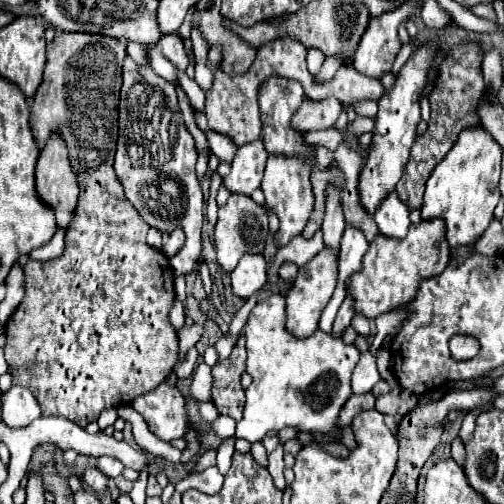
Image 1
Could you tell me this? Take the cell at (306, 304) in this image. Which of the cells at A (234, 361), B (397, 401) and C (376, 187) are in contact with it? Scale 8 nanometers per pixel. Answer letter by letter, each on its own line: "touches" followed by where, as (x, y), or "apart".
A: apart
B: apart
C: apart

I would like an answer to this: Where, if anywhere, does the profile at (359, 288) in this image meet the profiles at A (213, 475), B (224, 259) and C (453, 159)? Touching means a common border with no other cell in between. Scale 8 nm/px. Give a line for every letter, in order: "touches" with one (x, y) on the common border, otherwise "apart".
A: apart
B: apart
C: touches (443, 227)

